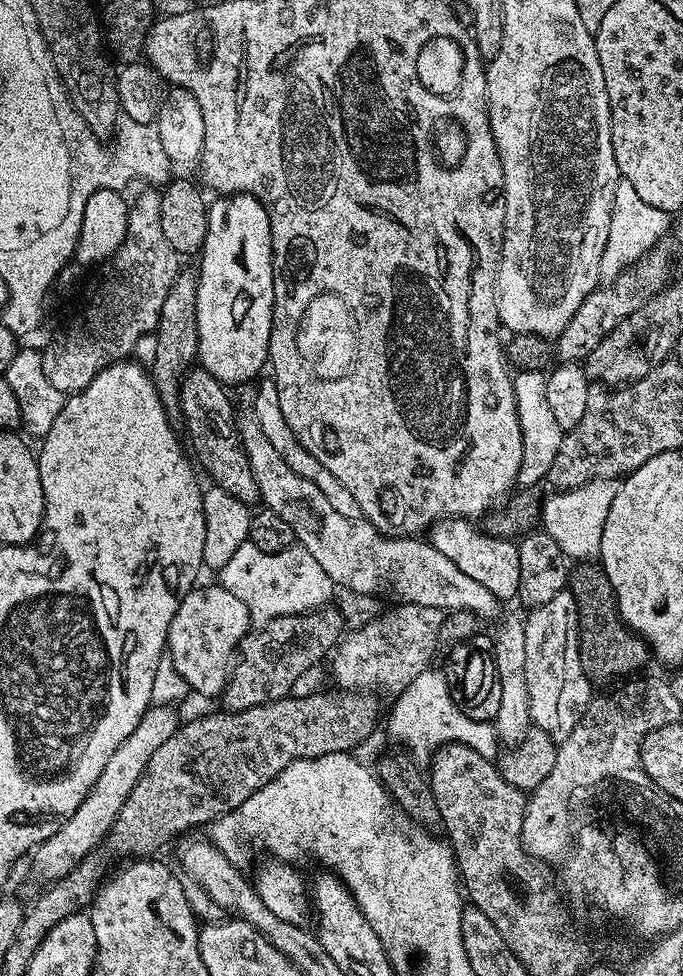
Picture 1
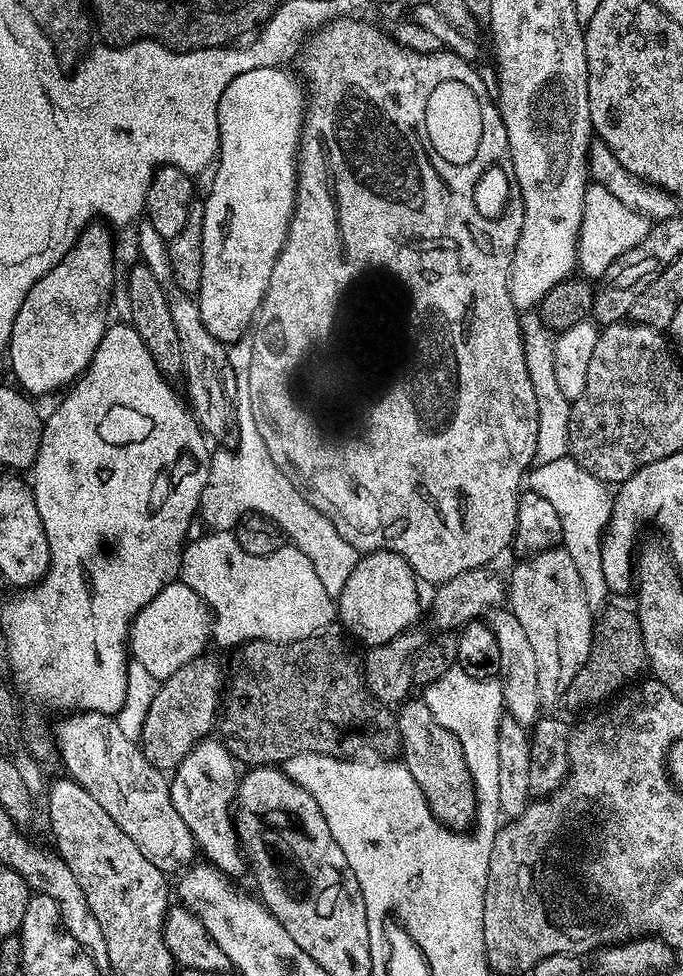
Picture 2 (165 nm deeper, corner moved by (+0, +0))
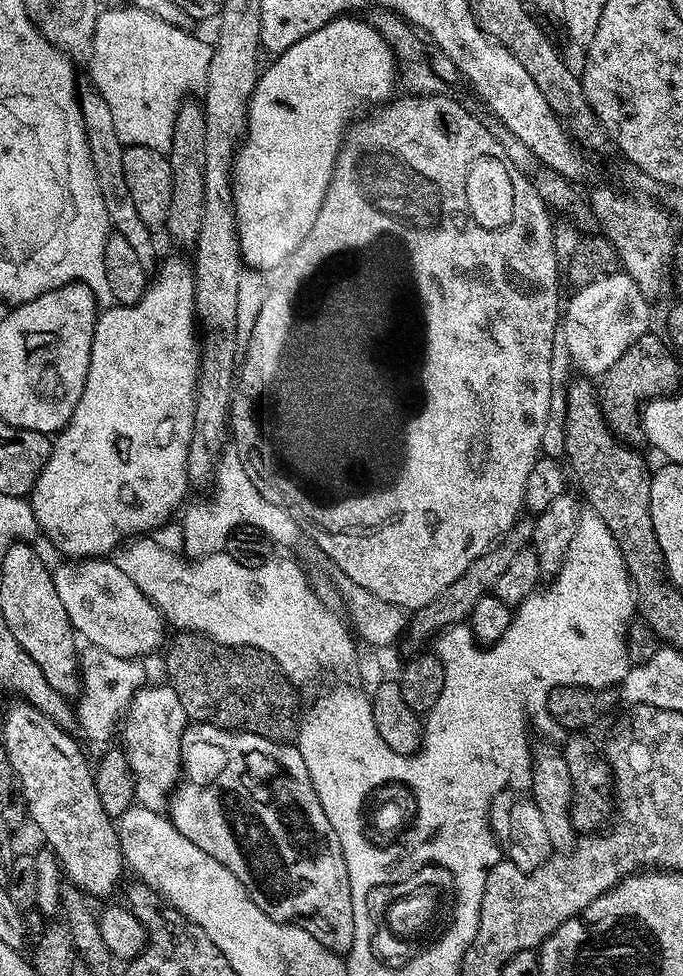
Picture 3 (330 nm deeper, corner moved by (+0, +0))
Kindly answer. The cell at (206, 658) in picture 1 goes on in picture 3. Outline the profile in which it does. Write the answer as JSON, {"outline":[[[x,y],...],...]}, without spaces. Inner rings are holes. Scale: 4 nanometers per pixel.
{"outline":[[[85,558],[79,562],[60,562],[52,572],[54,588],[62,600],[76,634],[88,639],[93,648],[106,650],[121,660],[145,658],[165,647],[166,621],[150,597],[138,590],[115,562],[108,558]]]}

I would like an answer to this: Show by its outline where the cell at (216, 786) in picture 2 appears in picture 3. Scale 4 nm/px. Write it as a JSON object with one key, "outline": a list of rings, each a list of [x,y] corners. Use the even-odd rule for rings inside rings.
{"outline":[[[160,682],[153,688],[151,686],[140,688],[128,703],[128,710],[122,717],[118,740],[124,743],[122,753],[128,760],[128,770],[135,788],[135,803],[139,807],[157,810],[165,807],[170,793],[182,775],[180,743],[189,723],[186,710],[182,710],[182,701],[166,682]]]}

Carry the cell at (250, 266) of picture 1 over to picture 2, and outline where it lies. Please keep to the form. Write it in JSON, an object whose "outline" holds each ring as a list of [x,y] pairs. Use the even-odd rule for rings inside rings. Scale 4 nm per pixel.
{"outline":[[[281,66],[279,68],[255,68],[254,70],[246,70],[242,74],[238,74],[234,78],[234,82],[230,82],[230,86],[226,86],[226,90],[222,94],[222,98],[218,102],[218,130],[220,131],[220,151],[218,153],[218,165],[220,169],[212,176],[212,189],[208,192],[208,200],[203,201],[204,205],[204,221],[202,222],[202,282],[200,283],[200,290],[198,293],[198,303],[200,305],[200,313],[202,314],[202,322],[206,326],[206,330],[210,330],[210,334],[214,334],[214,338],[218,338],[221,344],[231,346],[237,340],[245,339],[246,333],[253,327],[254,321],[260,311],[260,306],[264,302],[264,295],[268,289],[270,282],[270,274],[274,270],[274,262],[278,258],[278,254],[284,248],[284,240],[288,236],[288,227],[292,221],[292,214],[296,210],[296,162],[298,153],[300,151],[300,131],[304,129],[304,117],[306,115],[306,88],[302,83],[301,77],[295,71],[290,71],[287,67]]]}

